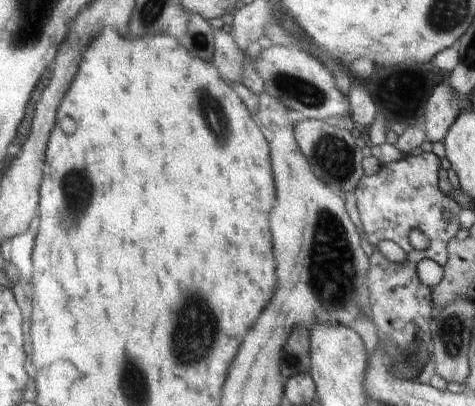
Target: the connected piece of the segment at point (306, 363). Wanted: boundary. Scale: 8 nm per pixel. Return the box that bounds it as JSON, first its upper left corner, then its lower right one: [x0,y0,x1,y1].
[279,325,311,378]

